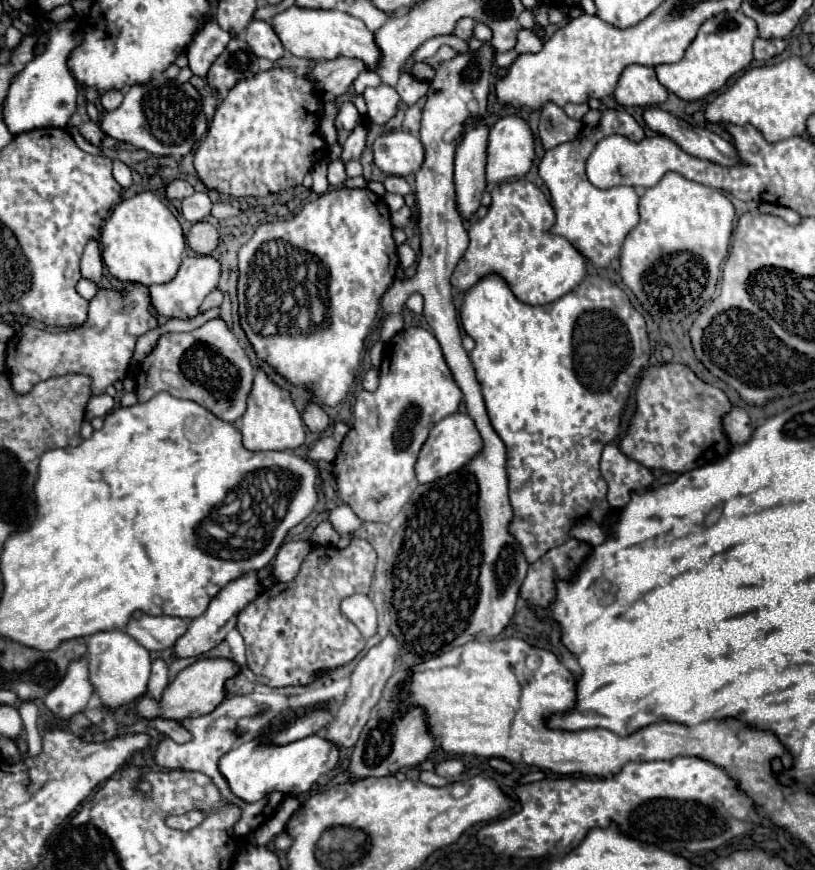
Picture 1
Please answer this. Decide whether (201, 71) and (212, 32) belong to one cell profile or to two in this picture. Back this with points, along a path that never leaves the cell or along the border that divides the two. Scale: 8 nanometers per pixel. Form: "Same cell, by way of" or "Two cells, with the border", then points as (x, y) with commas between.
Same cell, by way of (198, 66), (196, 54)

